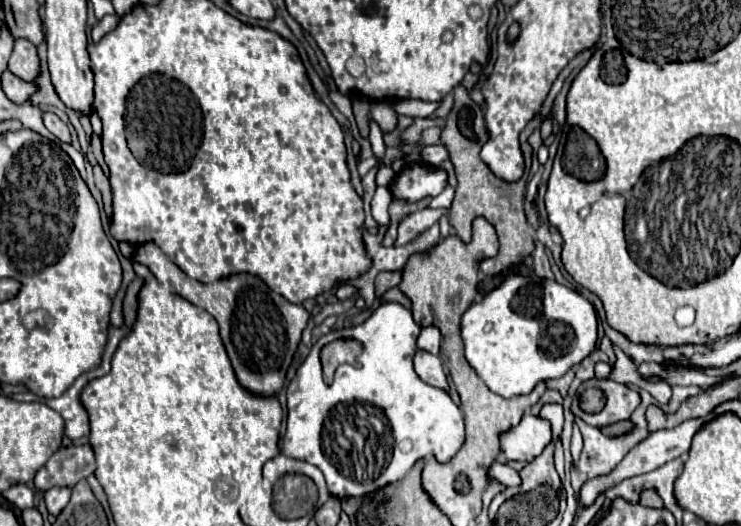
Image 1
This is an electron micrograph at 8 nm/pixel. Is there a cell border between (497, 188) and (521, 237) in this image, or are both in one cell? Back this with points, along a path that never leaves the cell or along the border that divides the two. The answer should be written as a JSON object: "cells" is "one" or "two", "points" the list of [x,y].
{"cells":"one","points":[[504,214]]}

